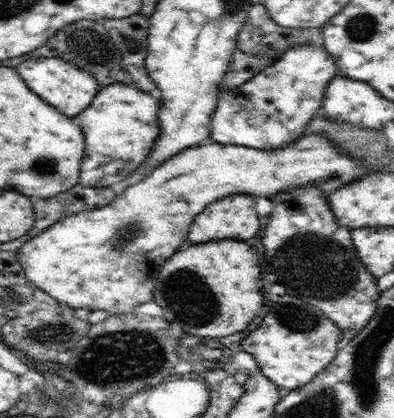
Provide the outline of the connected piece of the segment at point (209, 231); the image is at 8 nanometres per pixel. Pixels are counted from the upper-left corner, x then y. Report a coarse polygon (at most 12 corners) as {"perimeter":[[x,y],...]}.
{"perimeter":[[224,196],[195,216],[179,249],[260,229],[255,197]]}

